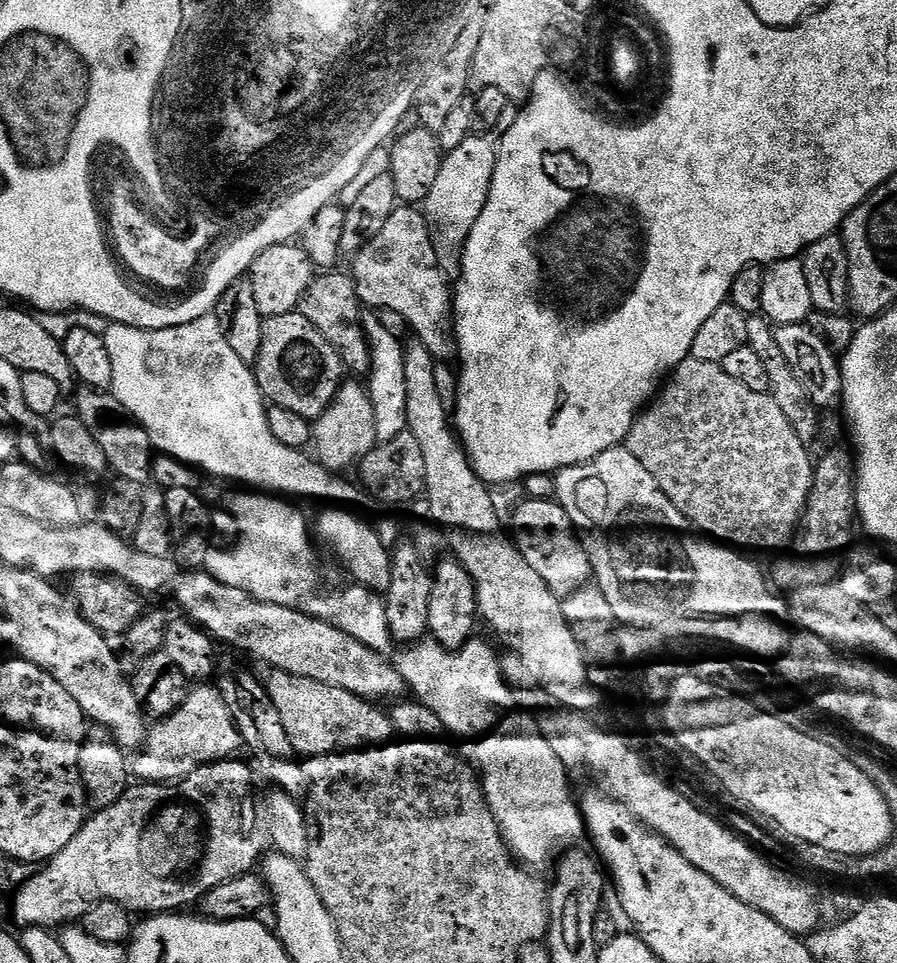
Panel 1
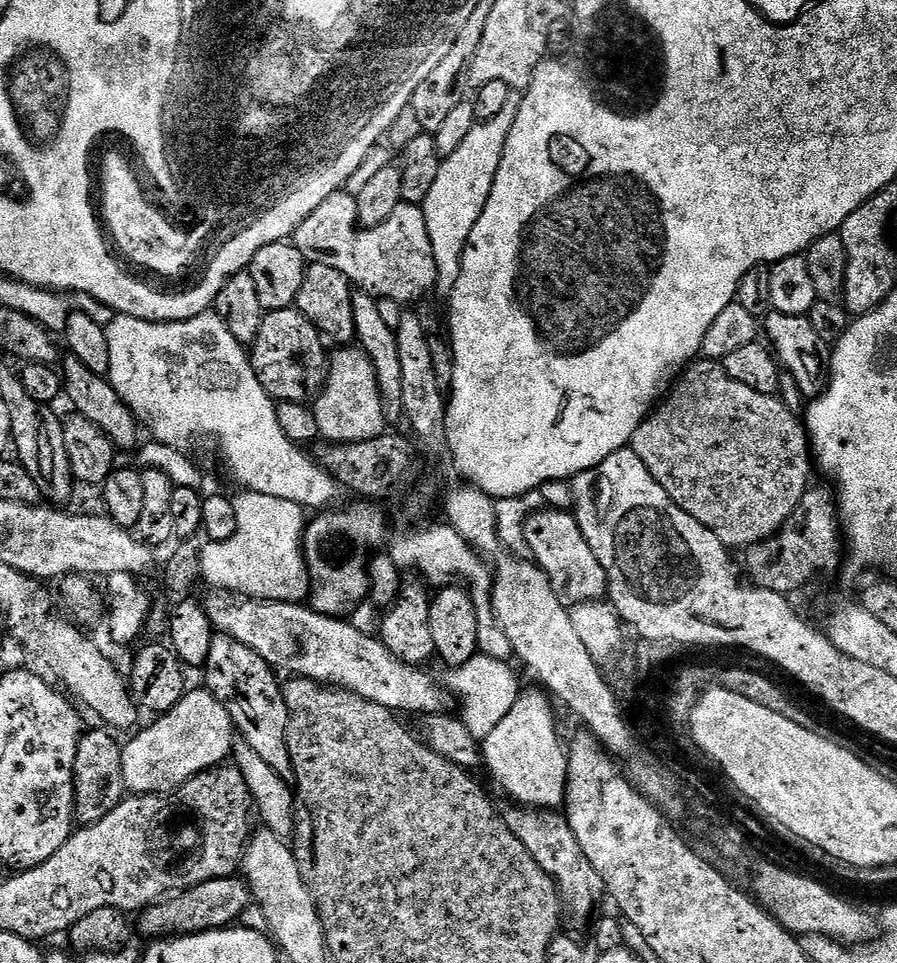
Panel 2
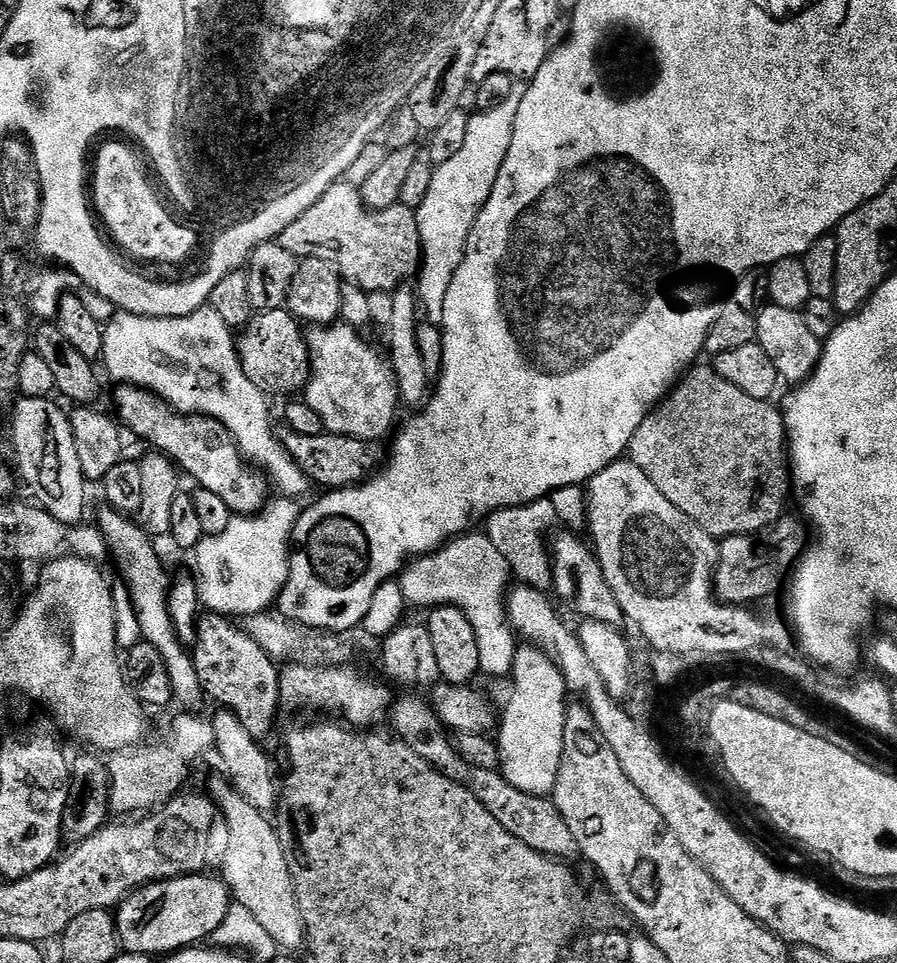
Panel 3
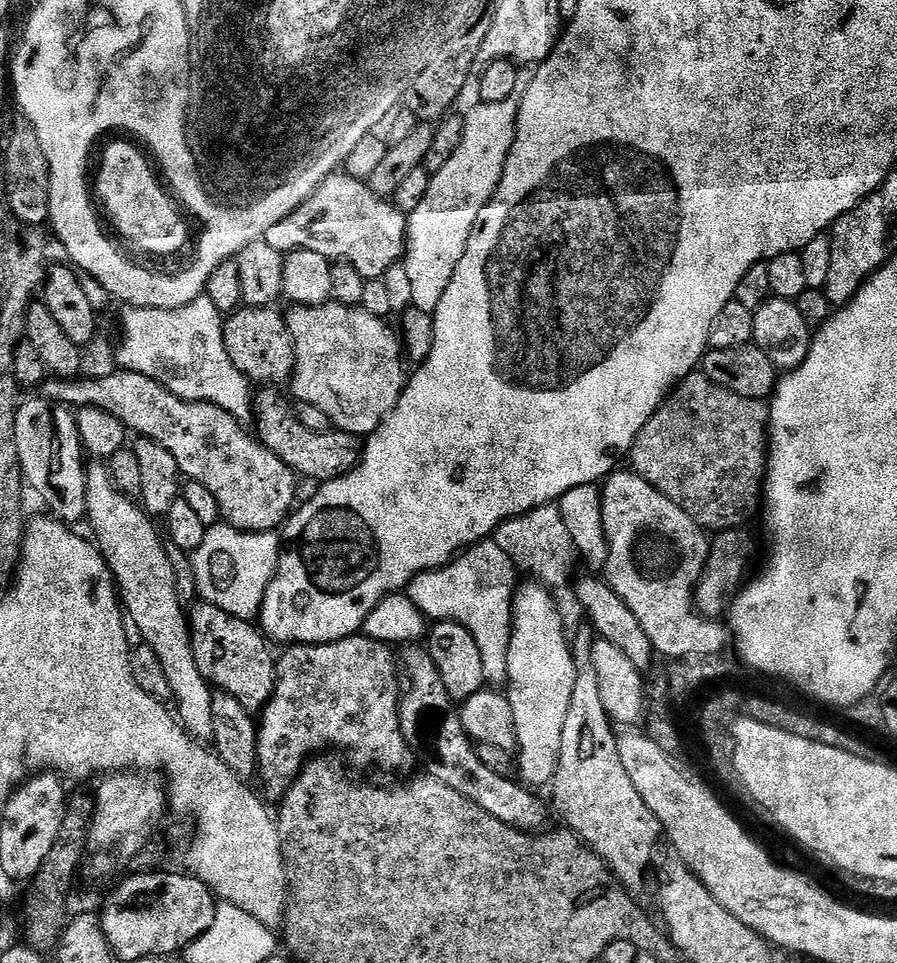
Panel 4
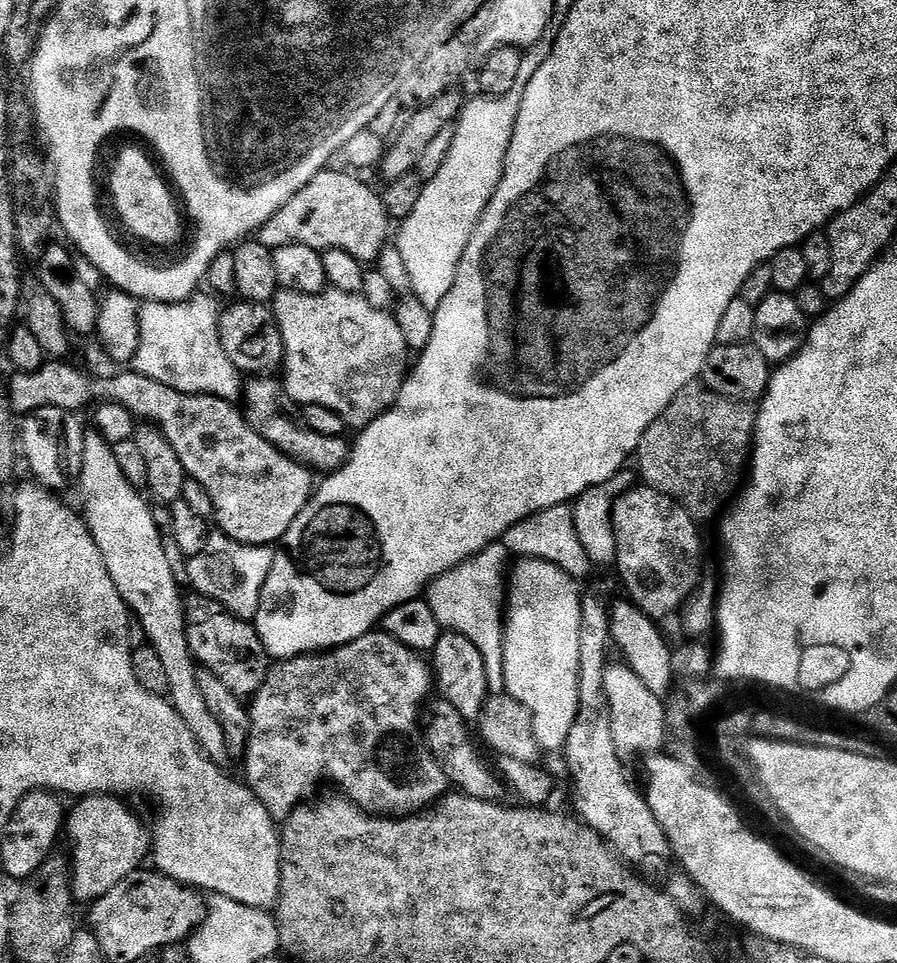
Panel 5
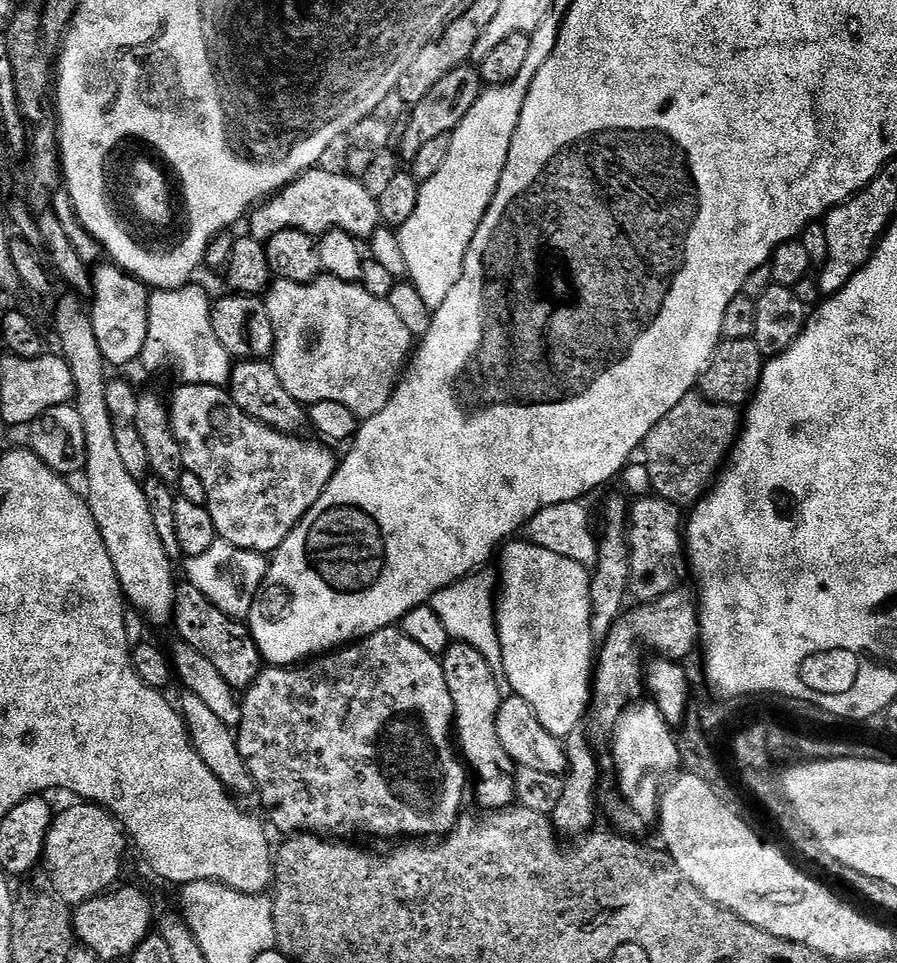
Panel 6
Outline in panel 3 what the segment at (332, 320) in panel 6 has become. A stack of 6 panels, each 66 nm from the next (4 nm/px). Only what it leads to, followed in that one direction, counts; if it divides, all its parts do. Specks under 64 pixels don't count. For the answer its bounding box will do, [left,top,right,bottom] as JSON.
[302,322,402,441]

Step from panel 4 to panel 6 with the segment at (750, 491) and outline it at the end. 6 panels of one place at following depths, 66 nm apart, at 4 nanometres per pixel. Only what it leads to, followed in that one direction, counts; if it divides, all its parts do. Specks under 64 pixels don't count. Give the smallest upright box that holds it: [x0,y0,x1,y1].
[642,390,741,506]

